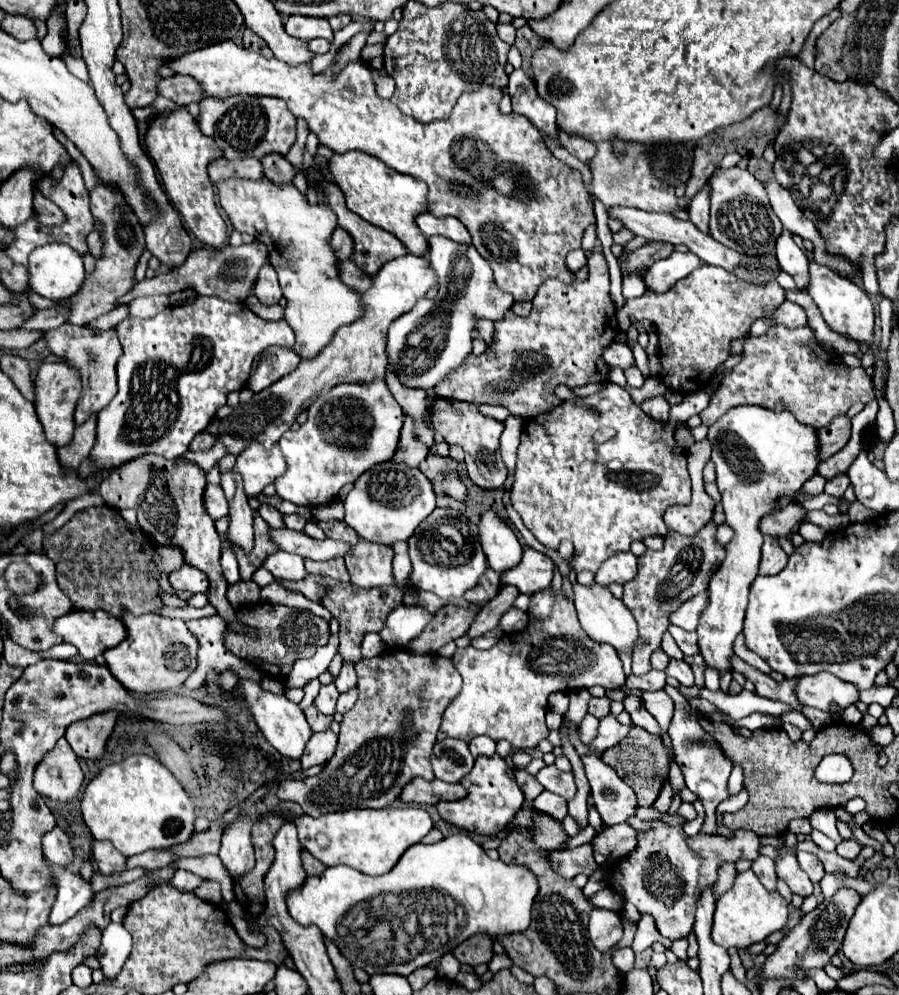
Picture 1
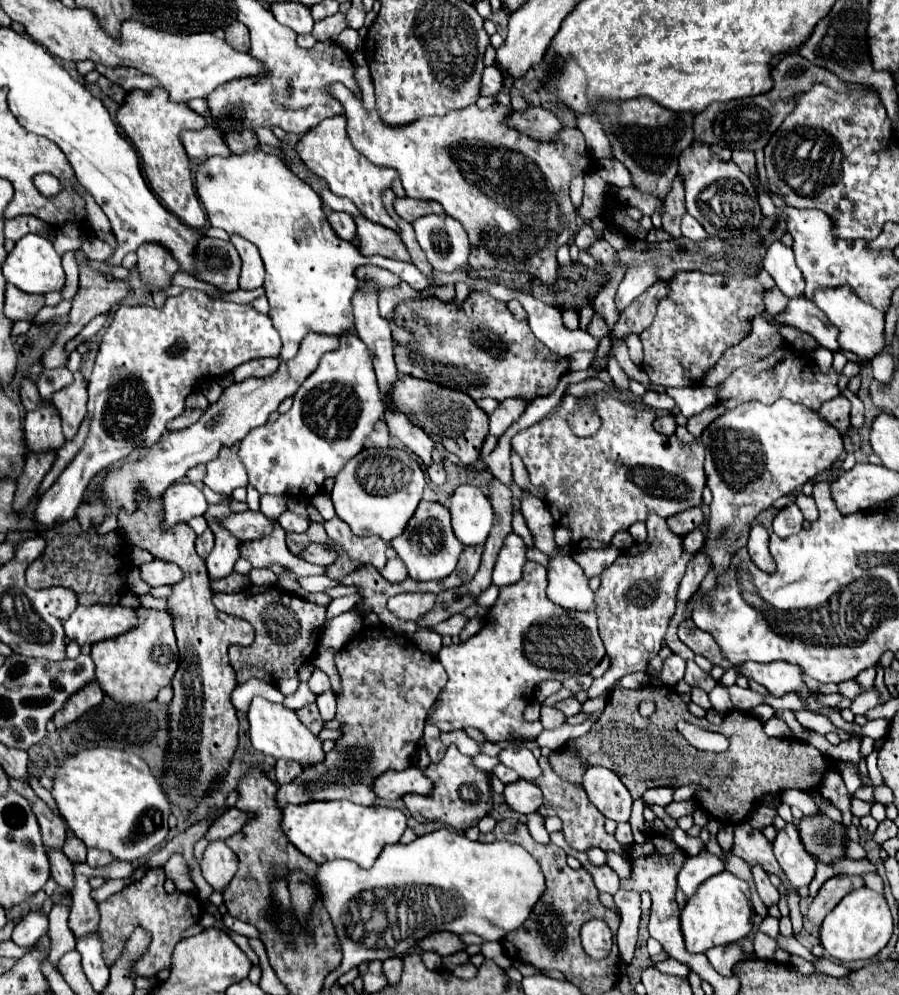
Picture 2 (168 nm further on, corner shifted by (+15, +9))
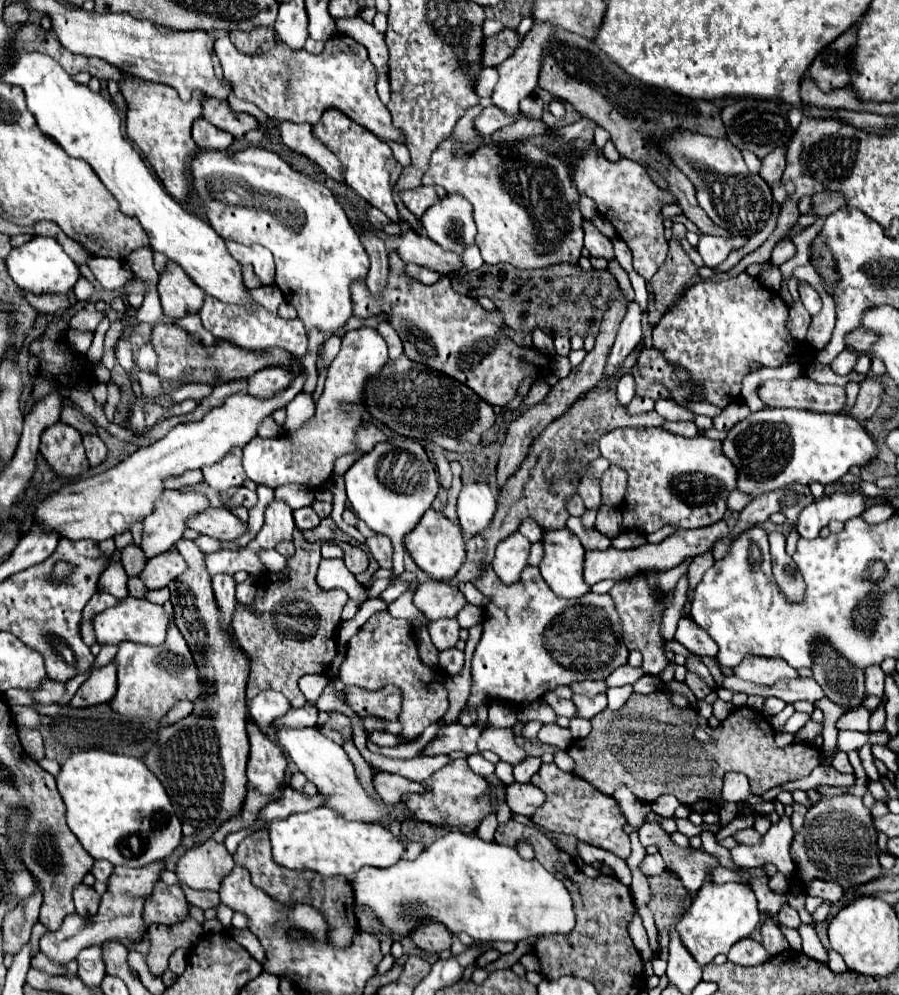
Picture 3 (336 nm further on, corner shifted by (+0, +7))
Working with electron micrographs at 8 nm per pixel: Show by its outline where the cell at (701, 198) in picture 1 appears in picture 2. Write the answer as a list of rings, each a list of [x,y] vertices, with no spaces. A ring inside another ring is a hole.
[[[688,213],[682,219],[682,235],[688,237],[688,239],[692,239],[692,241],[702,241],[702,239],[708,237],[706,231],[704,231],[704,227],[694,217],[690,217]]]

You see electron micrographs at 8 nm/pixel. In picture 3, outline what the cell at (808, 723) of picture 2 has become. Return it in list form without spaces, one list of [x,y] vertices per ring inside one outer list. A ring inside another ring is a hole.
[[[793,713],[793,715],[789,717],[789,721],[783,725],[783,729],[787,729],[789,733],[797,733],[809,719],[811,719],[809,713]]]

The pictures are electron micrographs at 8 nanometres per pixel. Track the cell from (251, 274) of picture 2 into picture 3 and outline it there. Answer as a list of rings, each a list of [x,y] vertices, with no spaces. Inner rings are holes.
[[[227,241],[227,249],[241,265],[253,265],[255,275],[261,279],[263,285],[275,283],[275,261],[267,249],[263,249],[259,245],[245,247],[235,241]]]

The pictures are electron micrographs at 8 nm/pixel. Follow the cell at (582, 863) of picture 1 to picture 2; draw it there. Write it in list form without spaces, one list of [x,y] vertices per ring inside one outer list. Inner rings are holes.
[[[540,757],[538,759],[540,767],[542,767],[542,775],[540,779],[532,779],[532,783],[536,783],[542,793],[544,793],[544,803],[537,812],[546,819],[550,816],[560,817],[562,819],[562,831],[566,840],[566,843],[572,847],[572,849],[578,849],[578,851],[588,851],[592,847],[600,847],[602,851],[614,851],[614,853],[620,853],[624,855],[628,849],[622,847],[614,835],[608,835],[606,829],[604,829],[604,815],[590,803],[586,791],[582,785],[574,785],[574,783],[568,783],[566,779],[558,777],[550,763],[548,757]]]

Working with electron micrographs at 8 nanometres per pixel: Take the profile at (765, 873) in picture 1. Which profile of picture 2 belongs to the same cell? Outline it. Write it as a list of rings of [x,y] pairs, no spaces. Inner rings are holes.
[[[752,867],[752,875],[754,875],[754,881],[756,881],[756,887],[758,887],[758,893],[760,893],[760,899],[766,907],[772,907],[778,903],[780,899],[780,893],[776,891],[776,887],[770,883],[766,871],[762,871],[760,867]]]

